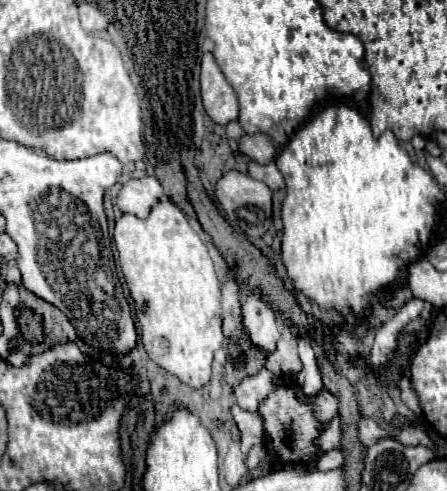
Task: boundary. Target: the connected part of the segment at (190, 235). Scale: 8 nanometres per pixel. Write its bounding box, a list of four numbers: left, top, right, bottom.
[113,198,223,388]

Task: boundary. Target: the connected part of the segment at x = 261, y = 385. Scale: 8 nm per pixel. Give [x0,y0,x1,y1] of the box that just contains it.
[235,370,277,412]

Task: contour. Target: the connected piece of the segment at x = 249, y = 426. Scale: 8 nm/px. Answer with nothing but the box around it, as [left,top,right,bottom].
[233,406,263,452]

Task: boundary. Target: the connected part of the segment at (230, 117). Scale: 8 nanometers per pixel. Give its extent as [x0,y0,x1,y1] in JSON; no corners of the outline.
[201,54,239,126]

